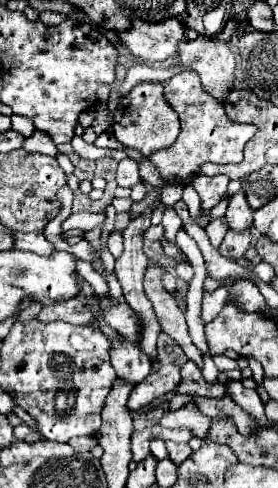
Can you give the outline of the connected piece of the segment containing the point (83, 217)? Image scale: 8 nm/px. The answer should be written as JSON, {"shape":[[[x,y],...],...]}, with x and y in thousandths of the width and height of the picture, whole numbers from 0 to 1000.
{"shape":[[[255,436],[219,461],[227,461],[227,473],[248,473],[248,469],[327,473],[335,465],[363,465],[371,449],[378,449],[371,436],[342,436],[342,441],[335,436]]]}

